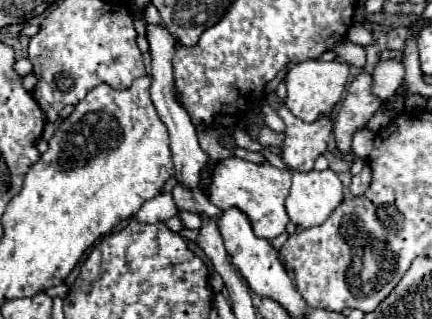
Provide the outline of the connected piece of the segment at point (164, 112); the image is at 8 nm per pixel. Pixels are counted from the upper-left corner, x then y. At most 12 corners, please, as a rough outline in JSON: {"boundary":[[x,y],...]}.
{"boundary":[[147,24],[151,100],[169,130],[175,176],[199,184],[207,154],[173,94],[175,38]]}

